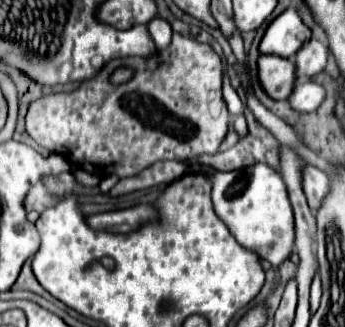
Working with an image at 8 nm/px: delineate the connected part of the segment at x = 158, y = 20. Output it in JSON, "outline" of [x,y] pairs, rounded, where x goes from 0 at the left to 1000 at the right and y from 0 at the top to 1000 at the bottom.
{"outline":[[[449,52],[426,73],[429,95],[455,144],[470,153],[490,141],[499,119],[496,76],[467,52]]]}

